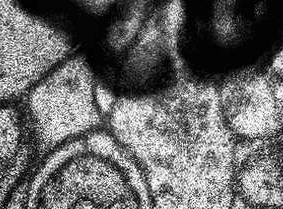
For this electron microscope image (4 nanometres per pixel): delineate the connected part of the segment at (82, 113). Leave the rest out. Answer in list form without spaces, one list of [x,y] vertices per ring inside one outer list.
[[[73,56],[56,66],[27,93],[24,100],[28,110],[26,118],[37,142],[44,149],[53,150],[97,129],[100,115],[93,98],[95,83],[91,66],[80,56]]]

